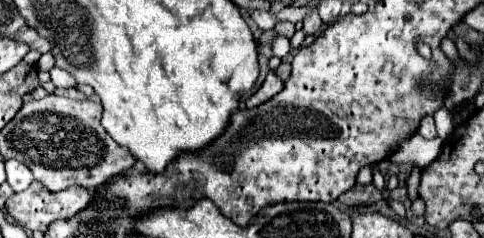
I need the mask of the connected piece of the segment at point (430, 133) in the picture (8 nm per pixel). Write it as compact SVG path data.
M424 116L420 126L418 126L418 132L424 136L424 138L436 138L436 126L434 126L434 118L432 116Z

